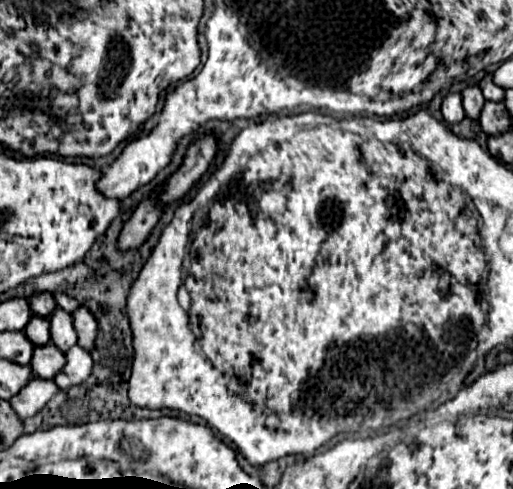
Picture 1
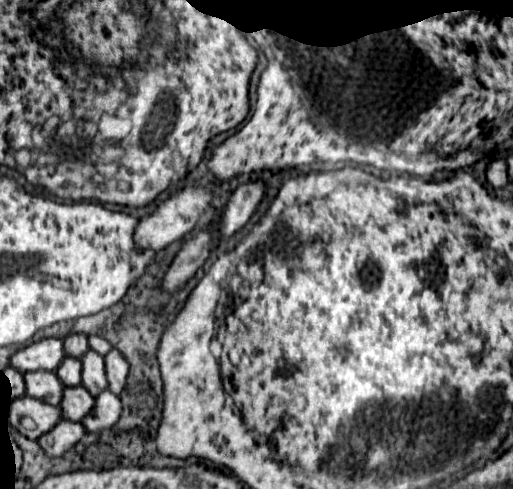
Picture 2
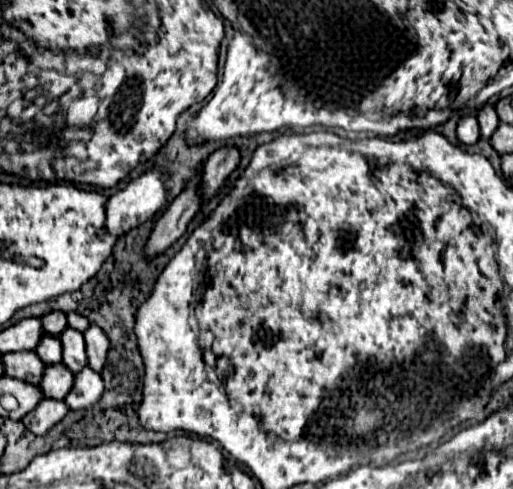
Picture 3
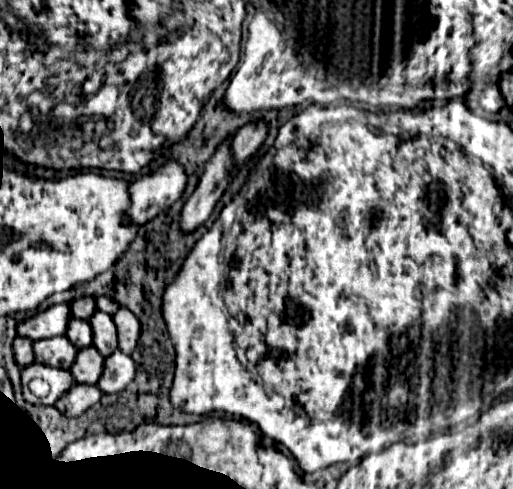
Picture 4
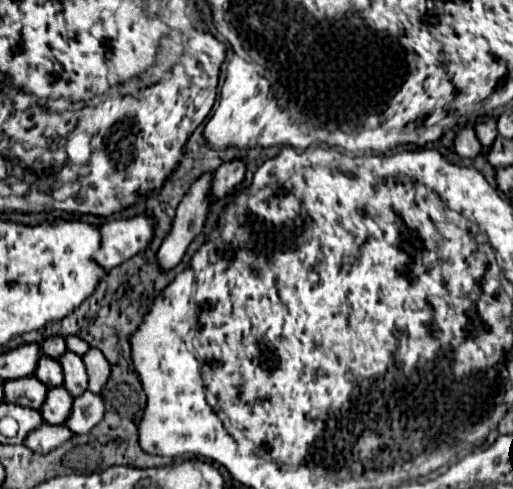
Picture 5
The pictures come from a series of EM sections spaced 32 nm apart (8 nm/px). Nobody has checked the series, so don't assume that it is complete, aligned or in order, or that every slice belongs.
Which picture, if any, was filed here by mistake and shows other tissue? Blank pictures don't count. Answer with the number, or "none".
none

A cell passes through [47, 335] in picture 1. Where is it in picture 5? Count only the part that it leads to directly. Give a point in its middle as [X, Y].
[51, 372]

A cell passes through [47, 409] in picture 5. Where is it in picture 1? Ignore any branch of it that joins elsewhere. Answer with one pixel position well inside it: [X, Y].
[48, 362]

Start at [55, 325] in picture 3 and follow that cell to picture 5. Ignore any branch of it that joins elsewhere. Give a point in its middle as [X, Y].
[53, 348]

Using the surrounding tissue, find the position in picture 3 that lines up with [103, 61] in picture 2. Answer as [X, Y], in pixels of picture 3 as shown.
[69, 40]

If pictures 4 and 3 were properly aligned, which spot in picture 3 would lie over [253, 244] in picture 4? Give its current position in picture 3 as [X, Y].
[224, 264]

